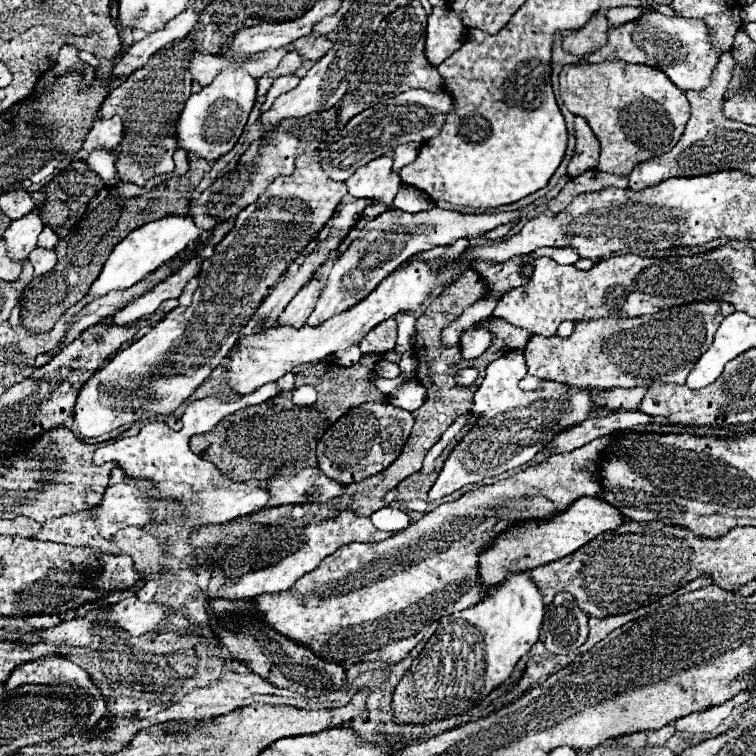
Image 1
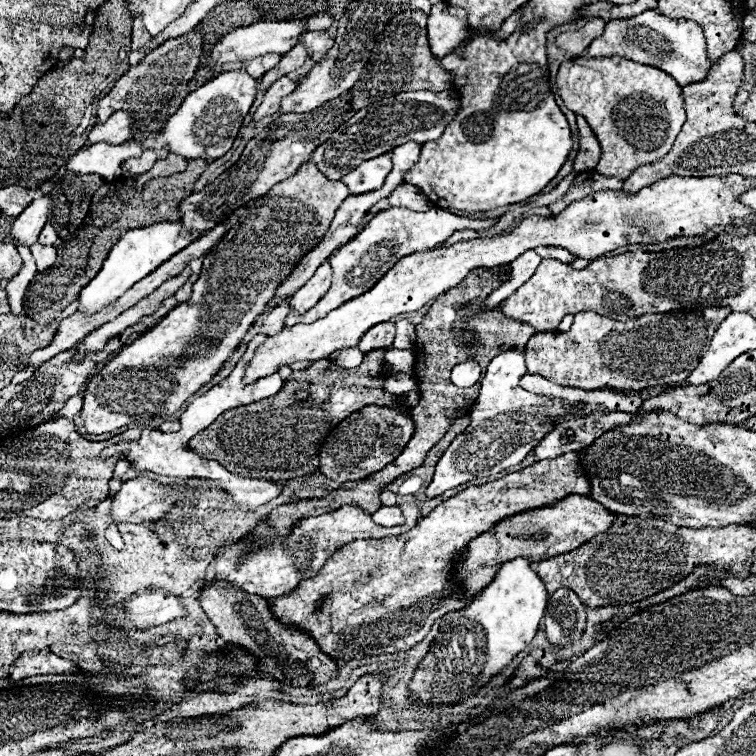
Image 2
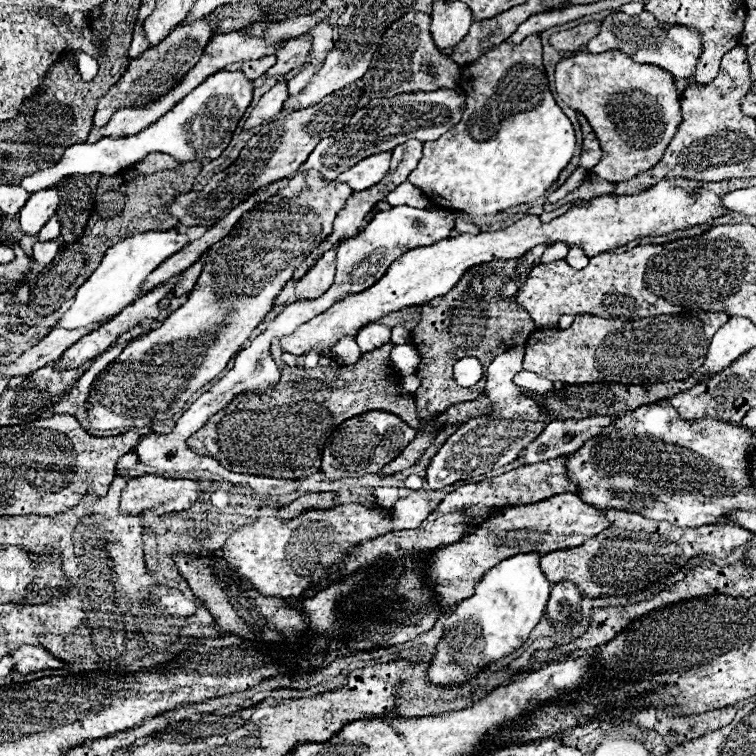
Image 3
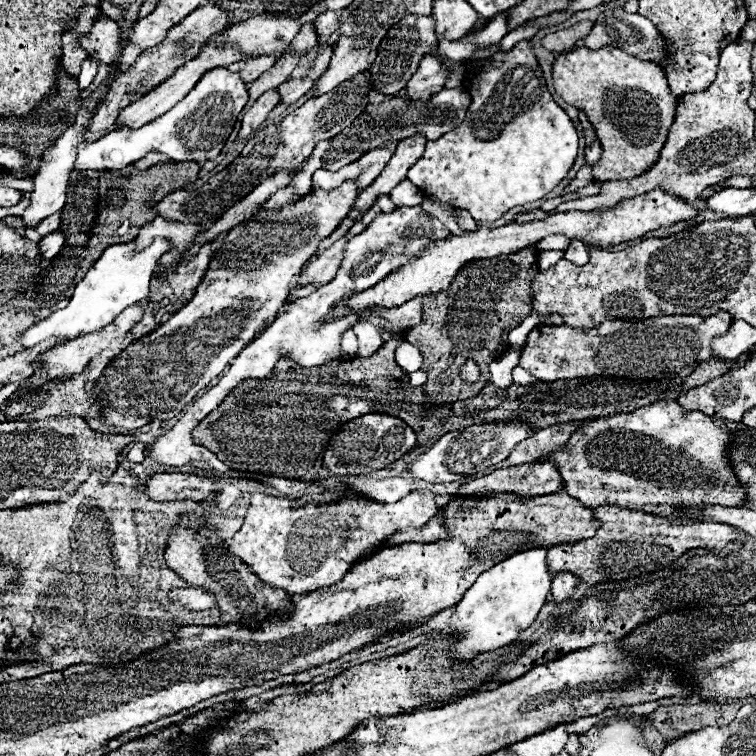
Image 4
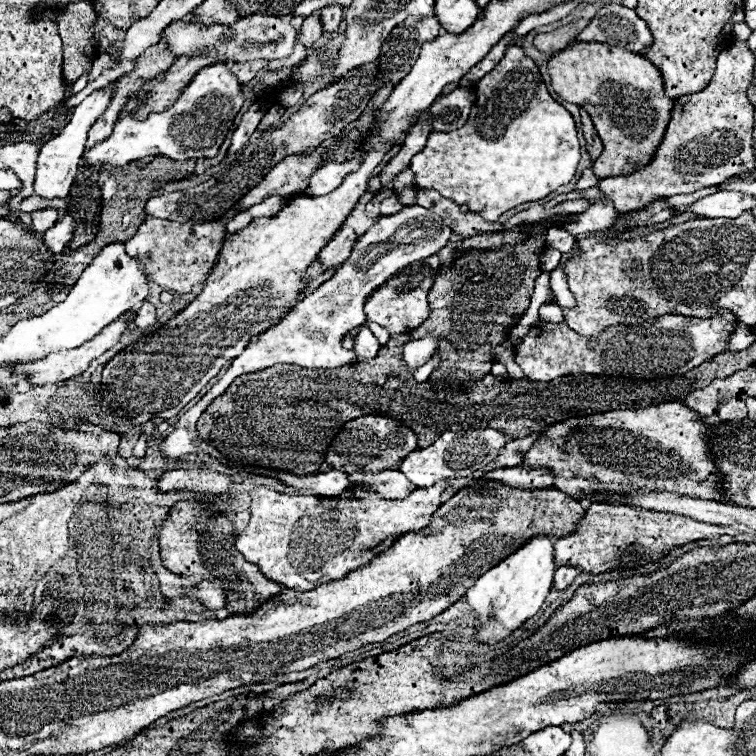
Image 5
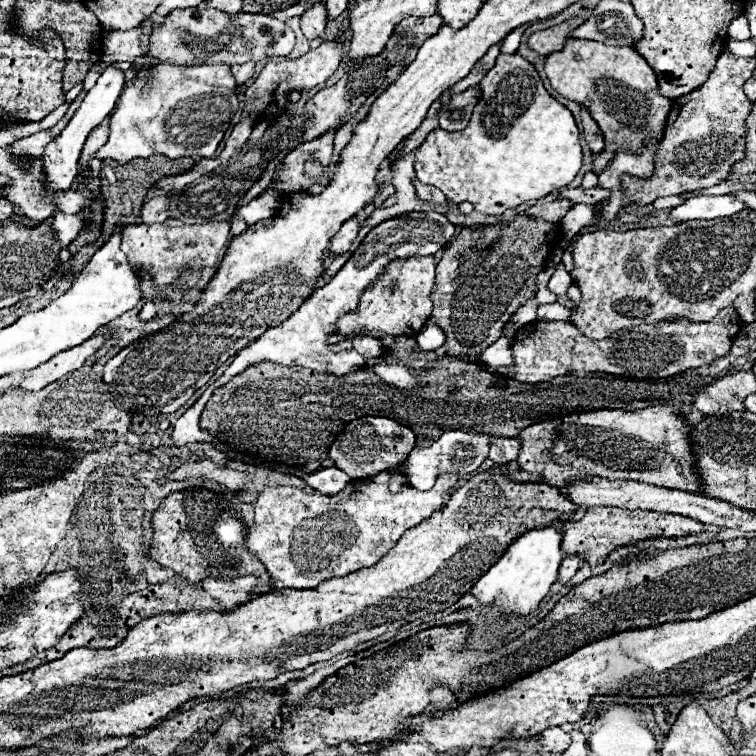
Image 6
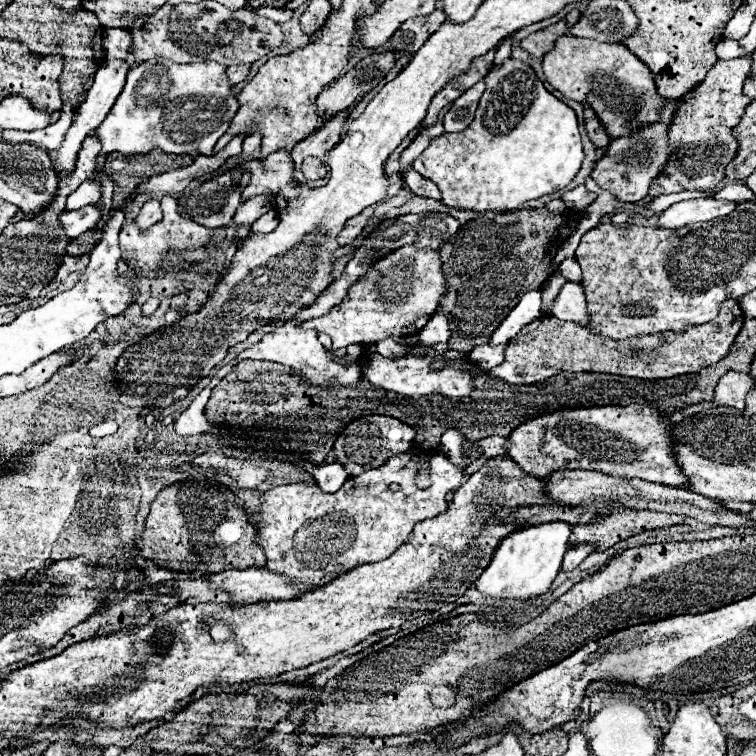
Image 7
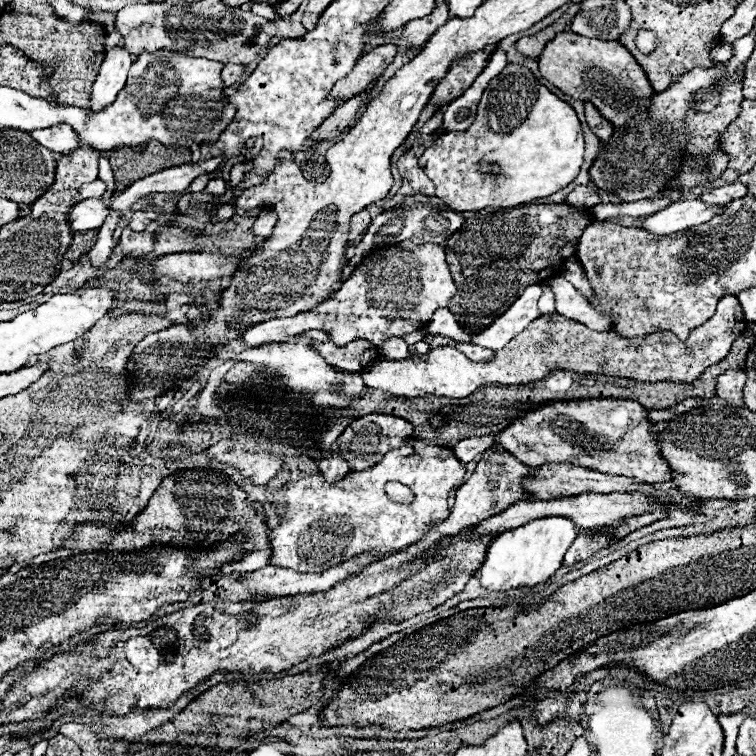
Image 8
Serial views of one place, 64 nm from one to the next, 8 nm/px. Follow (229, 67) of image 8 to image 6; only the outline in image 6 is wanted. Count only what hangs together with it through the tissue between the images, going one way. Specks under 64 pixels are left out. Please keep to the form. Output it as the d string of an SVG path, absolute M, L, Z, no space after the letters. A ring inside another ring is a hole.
M256 62L232 65L231 72L236 78L236 84L244 84L246 80L250 80L254 76L254 66L256 66Z

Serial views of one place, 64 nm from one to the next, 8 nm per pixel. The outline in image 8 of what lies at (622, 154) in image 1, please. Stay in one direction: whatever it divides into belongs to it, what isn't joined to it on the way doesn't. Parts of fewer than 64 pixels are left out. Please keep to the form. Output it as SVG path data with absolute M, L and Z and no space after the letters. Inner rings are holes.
M558 32L556 38L546 44L538 62L542 76L550 84L576 100L592 102L598 112L612 122L614 128L620 128L622 124L626 124L628 118L646 112L650 96L654 96L654 88L644 76L646 72L618 40L606 42L584 38L572 32Z

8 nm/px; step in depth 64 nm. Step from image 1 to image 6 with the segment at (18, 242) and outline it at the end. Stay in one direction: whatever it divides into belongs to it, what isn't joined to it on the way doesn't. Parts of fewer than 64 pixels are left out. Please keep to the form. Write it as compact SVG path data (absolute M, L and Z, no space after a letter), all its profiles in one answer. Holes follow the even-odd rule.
M106 68L102 72L102 76L98 78L96 86L86 94L86 98L82 100L82 104L78 106L78 110L74 112L74 116L70 118L68 126L44 148L44 154L42 154L42 174L46 176L44 180L44 188L46 190L52 190L52 192L64 192L72 186L72 180L76 178L78 174L78 160L80 160L80 152L84 148L84 142L88 138L88 134L92 132L94 126L98 126L112 110L114 110L114 104L124 88L124 72L118 70L118 68Z

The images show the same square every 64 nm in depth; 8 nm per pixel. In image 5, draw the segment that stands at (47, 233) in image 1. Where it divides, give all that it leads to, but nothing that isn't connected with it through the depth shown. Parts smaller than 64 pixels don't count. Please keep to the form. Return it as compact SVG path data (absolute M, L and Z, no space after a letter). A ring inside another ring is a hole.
M48 208L42 212L32 212L32 228L34 232L46 232L48 228L52 228L58 222L58 210Z

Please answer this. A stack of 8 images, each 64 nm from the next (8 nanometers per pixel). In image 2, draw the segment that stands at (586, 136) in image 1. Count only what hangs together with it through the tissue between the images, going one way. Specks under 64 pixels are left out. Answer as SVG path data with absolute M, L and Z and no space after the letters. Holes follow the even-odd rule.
M576 116L576 122L578 122L580 148L578 148L578 154L574 158L572 172L584 172L584 170L592 170L598 164L598 160L600 160L600 144L598 144L592 128L588 126L588 122L582 116Z

